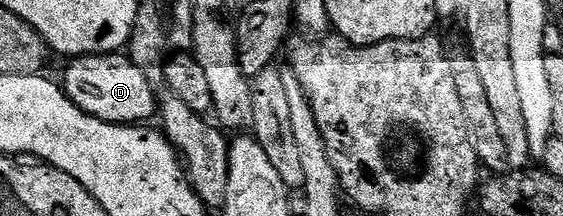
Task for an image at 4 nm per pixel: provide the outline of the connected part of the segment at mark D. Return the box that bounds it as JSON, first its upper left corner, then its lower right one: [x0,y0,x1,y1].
[61,52,157,126]

